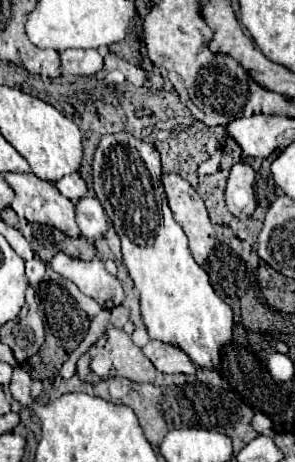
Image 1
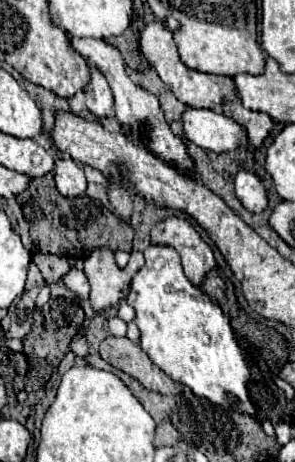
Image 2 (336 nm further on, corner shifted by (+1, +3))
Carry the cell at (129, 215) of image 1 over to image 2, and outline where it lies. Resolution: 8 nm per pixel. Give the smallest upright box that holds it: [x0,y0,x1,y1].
[126,245,256,417]

